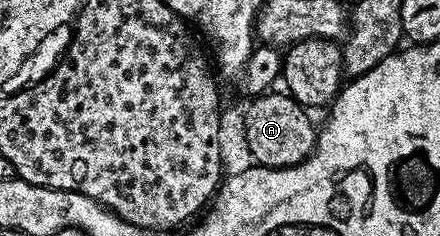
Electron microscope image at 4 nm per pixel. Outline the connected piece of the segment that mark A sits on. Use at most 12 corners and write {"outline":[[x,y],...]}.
{"outline":[[288,92],[248,102],[245,145],[286,169],[317,146],[318,126]]}

